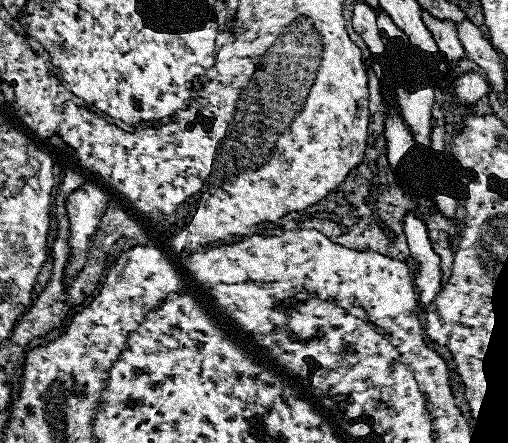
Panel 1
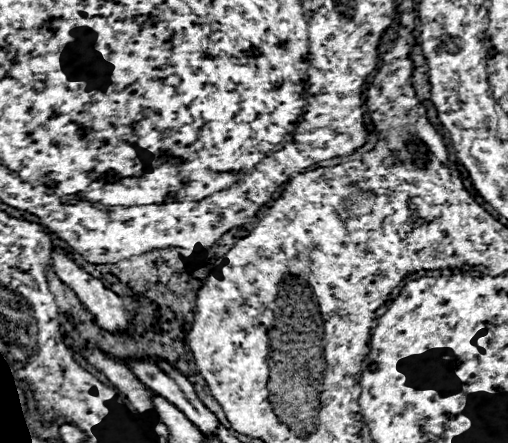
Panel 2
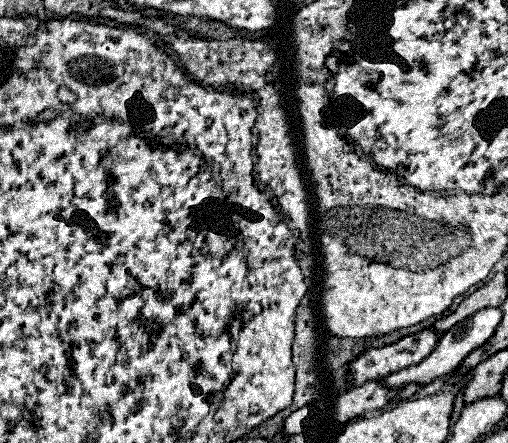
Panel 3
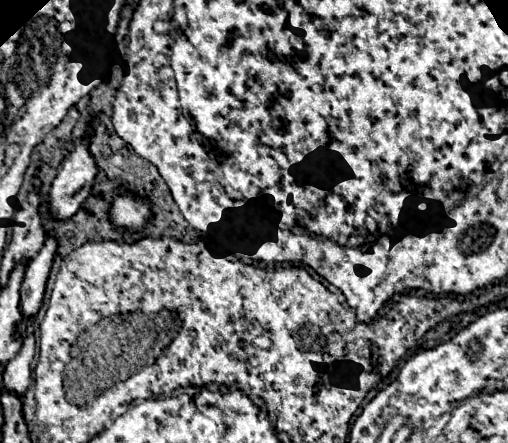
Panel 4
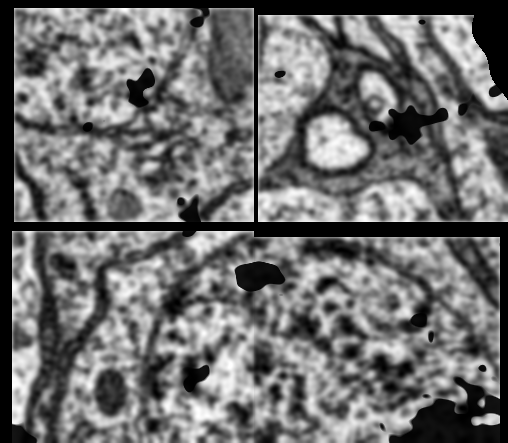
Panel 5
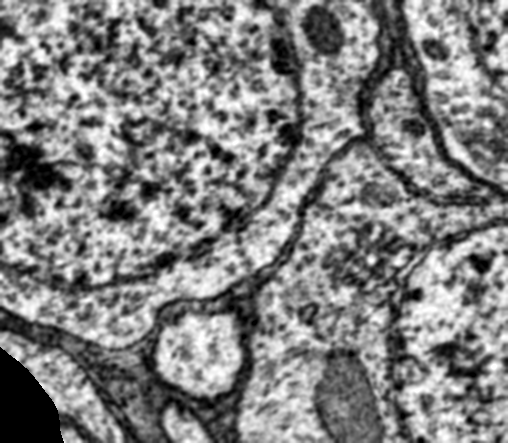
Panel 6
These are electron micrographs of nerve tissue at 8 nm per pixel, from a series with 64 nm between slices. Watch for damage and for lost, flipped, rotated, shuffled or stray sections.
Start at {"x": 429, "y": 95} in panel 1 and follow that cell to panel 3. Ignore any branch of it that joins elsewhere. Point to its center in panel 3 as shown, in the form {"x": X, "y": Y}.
{"x": 452, "y": 349}

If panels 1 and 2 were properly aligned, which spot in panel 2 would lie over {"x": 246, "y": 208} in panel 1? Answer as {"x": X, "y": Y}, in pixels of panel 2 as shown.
{"x": 263, "y": 236}

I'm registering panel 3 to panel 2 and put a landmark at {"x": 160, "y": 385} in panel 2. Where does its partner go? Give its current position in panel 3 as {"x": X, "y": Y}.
{"x": 353, "y": 379}

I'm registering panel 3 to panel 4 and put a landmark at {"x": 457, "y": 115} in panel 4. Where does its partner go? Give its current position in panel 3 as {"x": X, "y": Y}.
{"x": 27, "y": 190}

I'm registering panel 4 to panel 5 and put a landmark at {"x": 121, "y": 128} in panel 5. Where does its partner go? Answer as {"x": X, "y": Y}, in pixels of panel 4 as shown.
{"x": 253, "y": 393}

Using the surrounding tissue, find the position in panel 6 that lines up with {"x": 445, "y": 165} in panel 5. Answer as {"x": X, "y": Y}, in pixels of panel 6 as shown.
{"x": 90, "y": 367}

